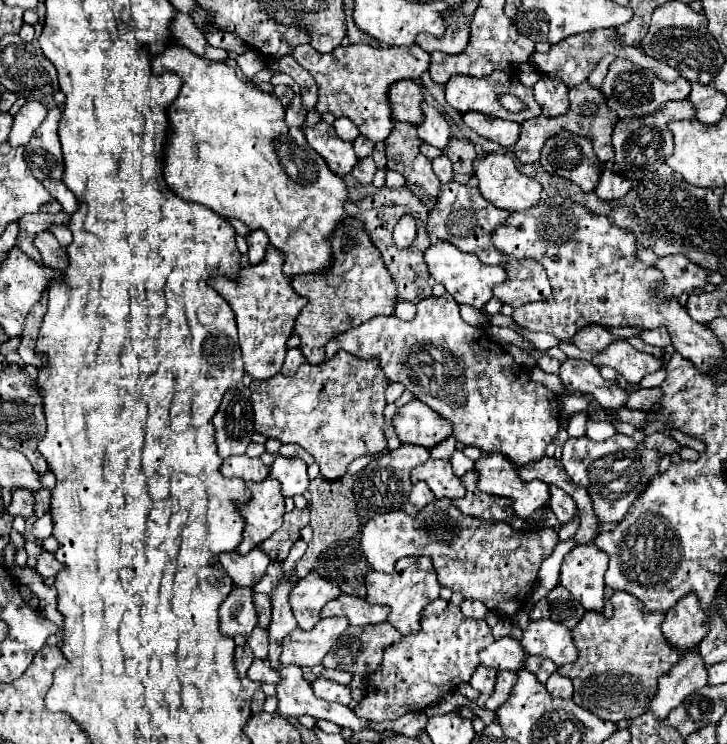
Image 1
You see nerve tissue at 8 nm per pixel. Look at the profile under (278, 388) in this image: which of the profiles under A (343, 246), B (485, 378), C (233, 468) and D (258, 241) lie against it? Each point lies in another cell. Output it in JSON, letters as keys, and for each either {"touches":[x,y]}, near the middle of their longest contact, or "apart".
{"A":{"touches":[315,364]},"B":{"touches":[363,358]},"C":"apart","D":"apart"}

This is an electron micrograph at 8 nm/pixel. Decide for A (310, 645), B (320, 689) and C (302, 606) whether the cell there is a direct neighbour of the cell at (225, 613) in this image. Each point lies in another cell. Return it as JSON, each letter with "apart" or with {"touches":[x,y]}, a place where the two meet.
{"A":"apart","B":"apart","C":"apart"}

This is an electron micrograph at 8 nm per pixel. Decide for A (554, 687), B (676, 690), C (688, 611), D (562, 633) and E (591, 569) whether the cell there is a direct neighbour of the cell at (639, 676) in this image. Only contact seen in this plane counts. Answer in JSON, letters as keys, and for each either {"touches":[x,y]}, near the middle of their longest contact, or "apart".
{"A":{"touches":[568,679]},"B":{"touches":[659,679]},"C":{"touches":[674,647]},"D":{"touches":[576,651]},"E":{"touches":[594,611]}}

